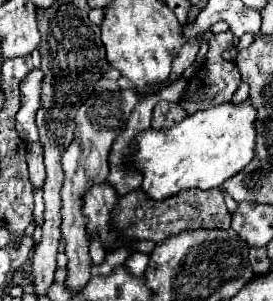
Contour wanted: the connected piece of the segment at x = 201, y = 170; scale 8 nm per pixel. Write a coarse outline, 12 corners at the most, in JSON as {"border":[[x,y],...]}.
{"border":[[251,98],[137,136],[141,190],[219,188],[255,156]]}

